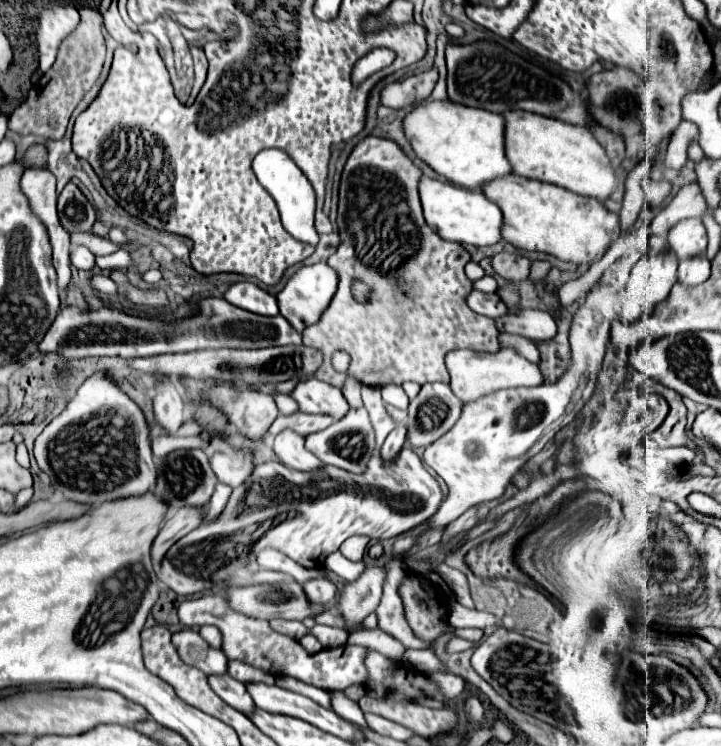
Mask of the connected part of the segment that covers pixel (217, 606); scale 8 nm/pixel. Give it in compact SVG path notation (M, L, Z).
M218 593L218 595L204 595L200 599L186 599L180 603L178 607L178 617L180 617L180 623L188 625L188 627L202 627L202 625L216 625L224 637L224 643L222 643L222 651L226 653L228 659L238 659L238 661L246 661L248 665L252 667L258 667L258 669L264 669L272 675L288 675L288 677L294 677L294 679L300 679L308 685L314 685L314 687L320 687L324 691L344 691L346 687L350 685L366 685L366 679L368 679L368 673L366 673L366 665L364 665L364 657L366 657L366 647L360 647L360 645L342 645L342 647L334 647L334 649L322 649L314 655L308 655L306 649L292 637L288 635L282 635L282 633L276 633L268 621L262 621L262 619L252 619L252 617L242 617L242 613L234 613L228 605L226 605L226 599Z

